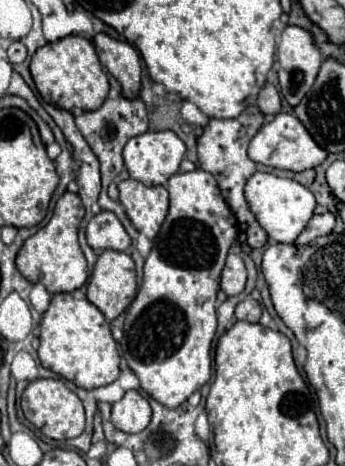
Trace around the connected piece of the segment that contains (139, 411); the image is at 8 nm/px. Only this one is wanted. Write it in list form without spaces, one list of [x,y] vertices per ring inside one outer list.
[[[127,391],[121,401],[111,407],[111,423],[125,433],[139,433],[149,425],[151,407],[139,391]]]

